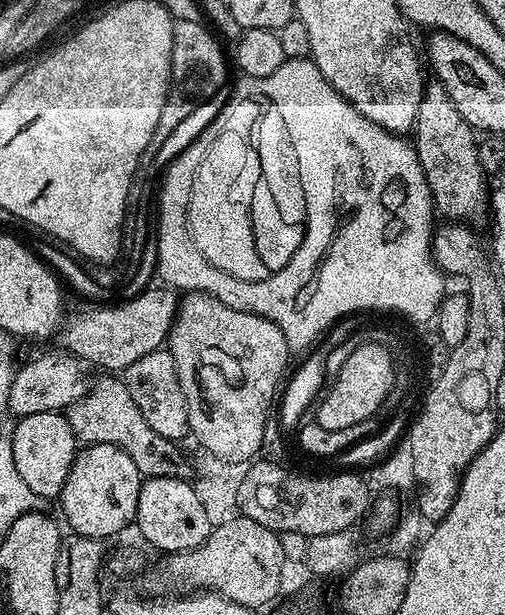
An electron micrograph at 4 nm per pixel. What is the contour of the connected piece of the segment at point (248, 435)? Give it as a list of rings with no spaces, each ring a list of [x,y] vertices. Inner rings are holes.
[[[187,292],[178,305],[168,351],[178,367],[193,439],[198,439],[205,451],[231,466],[253,461],[262,448],[265,424],[272,416],[270,407],[275,407],[280,385],[287,375],[286,363],[292,359],[280,326],[276,326],[276,322],[268,322],[268,318],[263,316],[232,310],[232,306],[224,306],[224,302],[212,298],[206,292]]]

